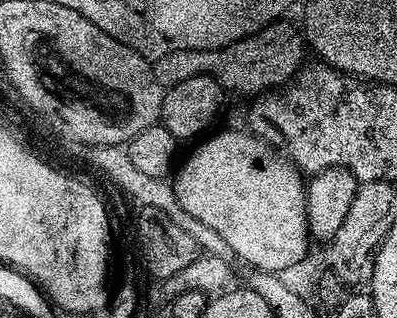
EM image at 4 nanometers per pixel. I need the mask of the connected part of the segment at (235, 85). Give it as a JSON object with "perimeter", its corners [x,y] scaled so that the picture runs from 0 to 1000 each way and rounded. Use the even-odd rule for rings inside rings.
{"perimeter":[[[705,57],[690,75],[670,75],[657,101],[592,126],[582,138],[567,142],[564,151],[539,157],[426,157],[426,170],[388,179],[390,252],[401,261],[403,277],[418,283],[446,270],[446,258],[466,258],[474,245],[524,236],[549,258],[554,280],[572,286],[574,277],[582,289],[615,289],[622,308],[660,296],[675,283],[710,277],[715,264],[725,264],[753,230],[756,214],[766,211],[768,201],[768,186],[763,189],[763,151],[768,164],[766,116],[751,85],[743,91],[738,79],[720,75],[718,66],[720,60]]]}

